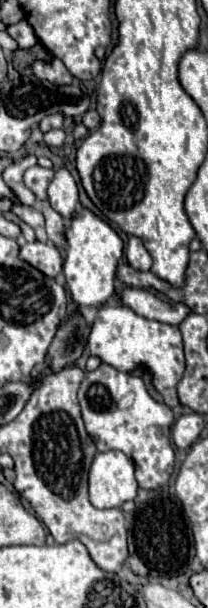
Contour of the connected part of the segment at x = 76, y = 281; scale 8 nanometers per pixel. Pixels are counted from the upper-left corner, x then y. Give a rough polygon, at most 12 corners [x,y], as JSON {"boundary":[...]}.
{"boundary":[[79,209],[63,273],[77,307],[115,295],[123,241]]}

